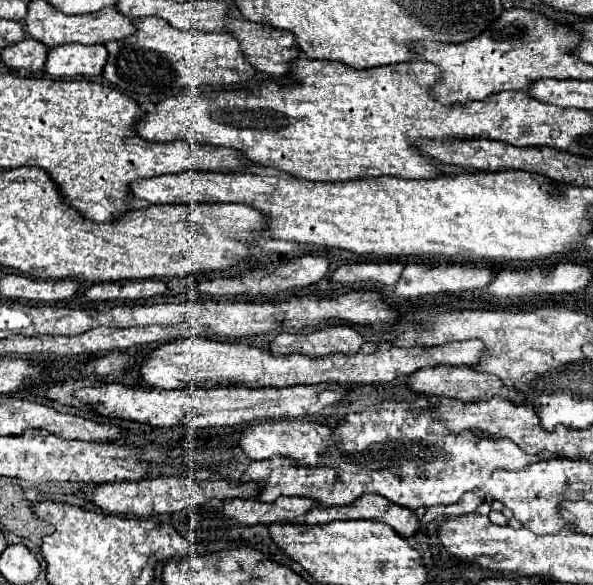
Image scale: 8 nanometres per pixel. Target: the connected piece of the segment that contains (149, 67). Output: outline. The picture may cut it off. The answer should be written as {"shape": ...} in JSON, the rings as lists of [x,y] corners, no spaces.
{"shape":[[[153,16],[137,18],[135,28],[135,34],[105,44],[109,60],[105,62],[103,78],[139,106],[151,106],[171,94],[183,94],[185,88],[235,88],[255,78],[255,68],[247,64],[239,42],[227,32],[177,30]]]}

